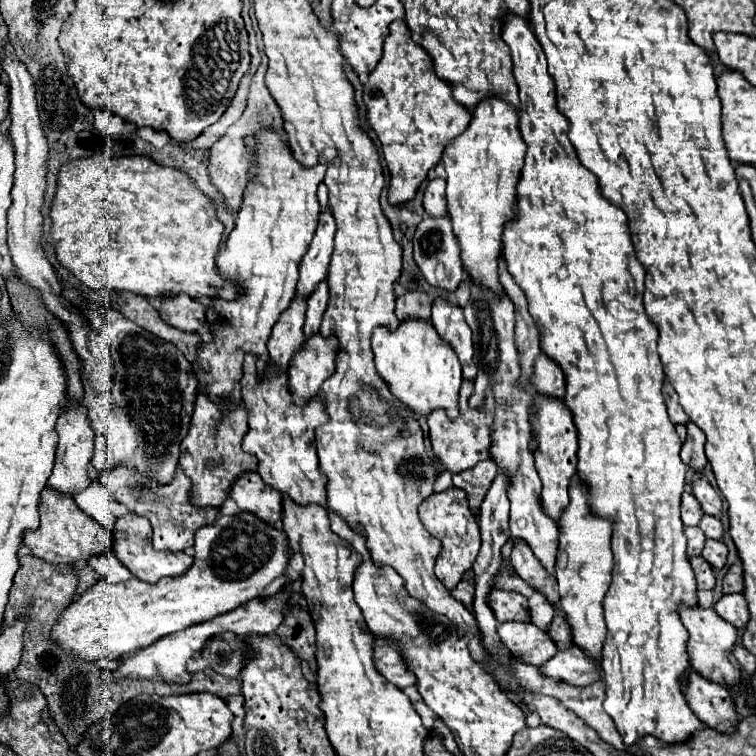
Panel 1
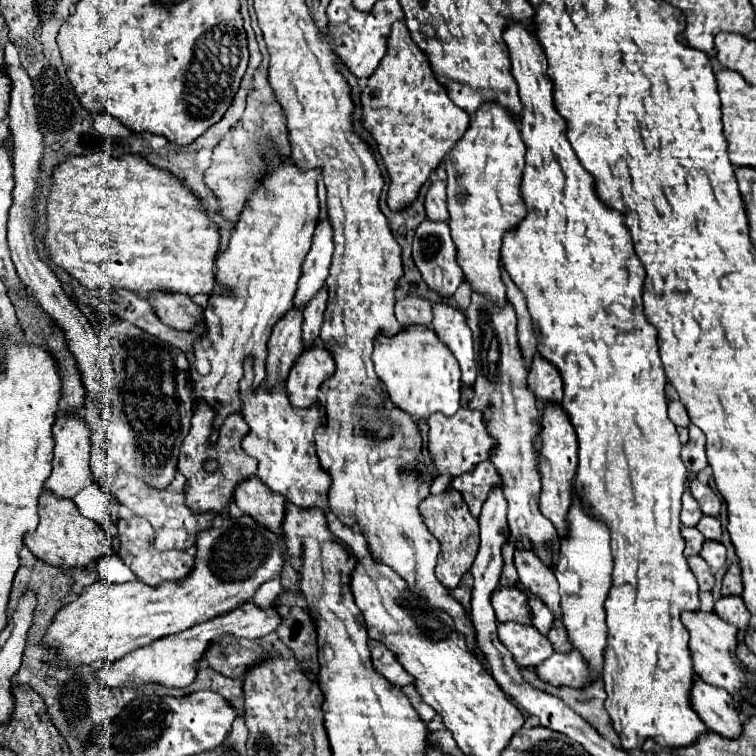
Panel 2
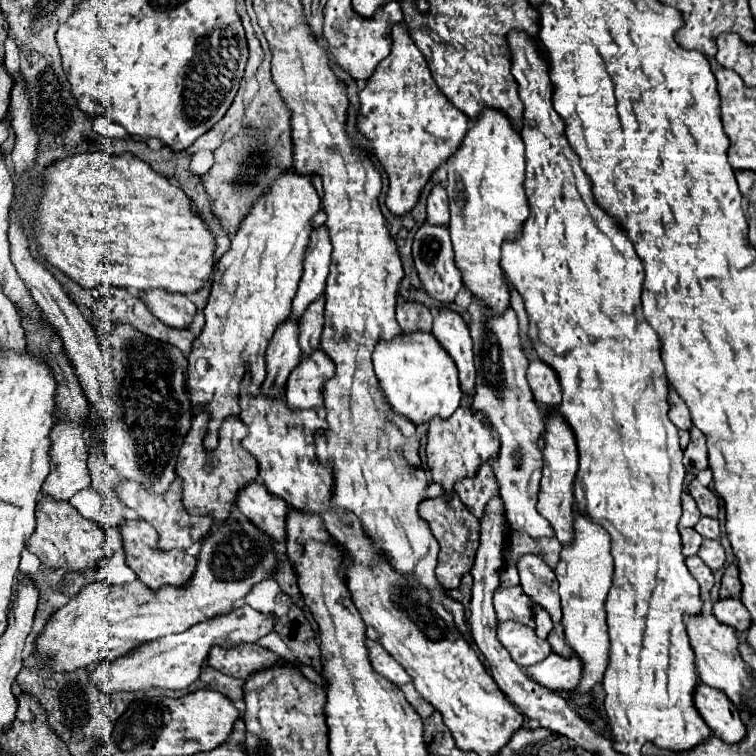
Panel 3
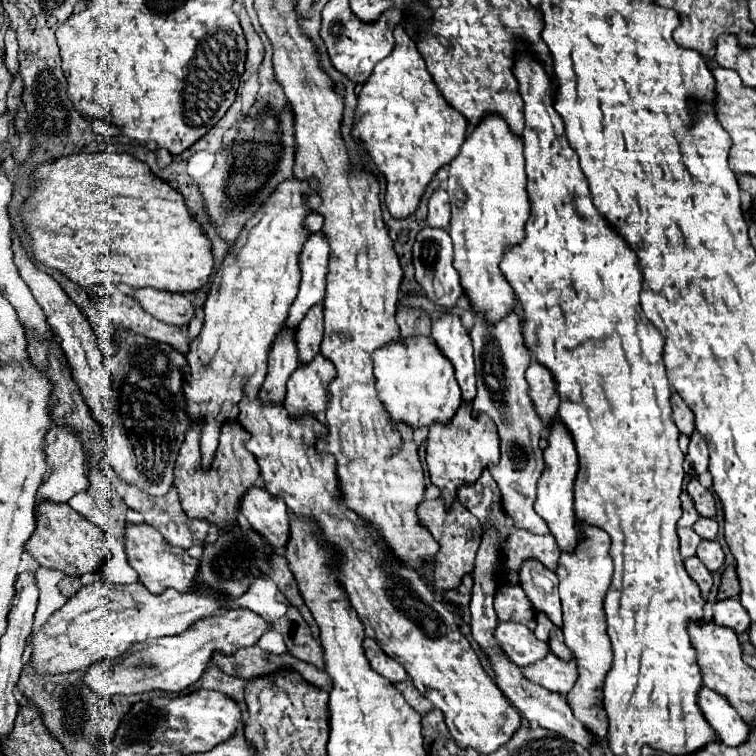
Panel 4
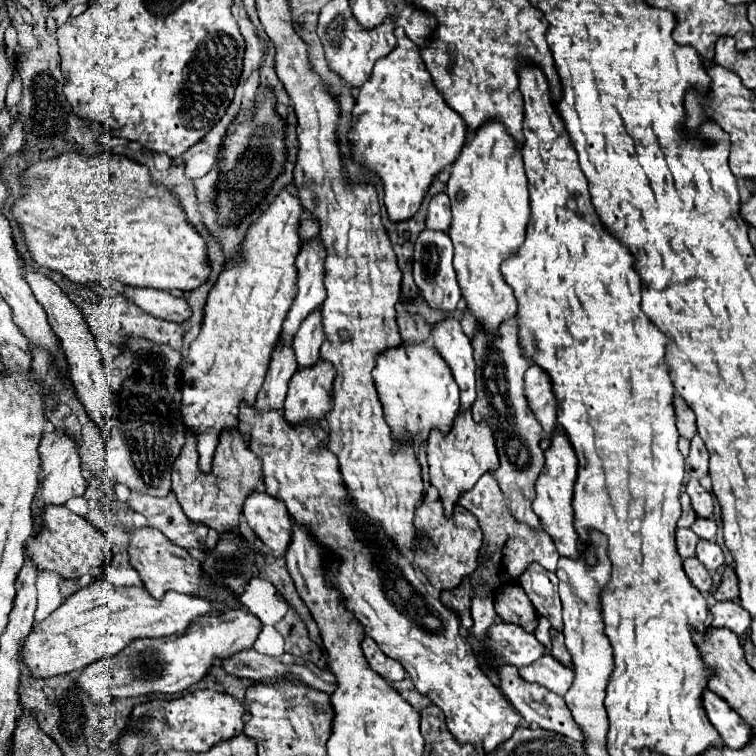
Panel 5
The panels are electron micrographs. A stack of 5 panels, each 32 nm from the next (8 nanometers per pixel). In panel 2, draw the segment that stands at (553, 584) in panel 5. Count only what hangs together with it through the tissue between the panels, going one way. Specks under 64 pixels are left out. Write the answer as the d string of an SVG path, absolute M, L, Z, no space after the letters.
M516 552L514 566L518 570L520 584L550 608L554 620L560 618L560 594L552 568L548 568L534 552Z

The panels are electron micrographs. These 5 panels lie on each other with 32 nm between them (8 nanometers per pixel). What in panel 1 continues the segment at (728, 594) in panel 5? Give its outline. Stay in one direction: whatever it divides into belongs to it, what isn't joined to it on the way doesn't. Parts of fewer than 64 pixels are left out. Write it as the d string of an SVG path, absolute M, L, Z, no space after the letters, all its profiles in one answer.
M740 560L736 564L730 566L728 574L724 576L724 594L734 594L734 592L742 592L744 588L744 580L742 580L742 564Z

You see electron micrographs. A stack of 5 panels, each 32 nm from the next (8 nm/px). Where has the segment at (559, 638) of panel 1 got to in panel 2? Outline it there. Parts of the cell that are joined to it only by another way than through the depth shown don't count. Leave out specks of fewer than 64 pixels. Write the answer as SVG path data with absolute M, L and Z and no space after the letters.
M556 622L556 624L554 624L554 628L548 632L548 640L552 642L552 646L554 646L556 652L566 654L566 652L572 650L572 644L568 644L566 630L564 630L564 626L562 626L562 630L560 630L560 626L562 626L562 622Z

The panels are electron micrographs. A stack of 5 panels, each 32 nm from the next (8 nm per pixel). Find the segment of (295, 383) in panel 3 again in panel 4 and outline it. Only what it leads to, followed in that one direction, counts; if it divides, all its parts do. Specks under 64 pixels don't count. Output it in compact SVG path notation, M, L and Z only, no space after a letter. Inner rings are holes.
M316 304L316 308L308 312L308 316L304 316L300 328L296 330L296 348L298 348L300 364L308 364L314 360L314 356L320 352L322 336L324 336L322 306ZM322 354L316 356L308 368L298 368L288 380L288 392L284 408L292 418L302 414L318 416L328 404L328 384L336 376L332 362Z

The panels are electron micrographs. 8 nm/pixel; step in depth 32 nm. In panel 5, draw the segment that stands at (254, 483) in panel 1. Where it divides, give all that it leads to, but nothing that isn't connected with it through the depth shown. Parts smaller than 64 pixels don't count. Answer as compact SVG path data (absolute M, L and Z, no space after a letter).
M254 492L244 502L244 518L274 558L286 554L292 540L292 518L284 508L284 502L262 492Z

